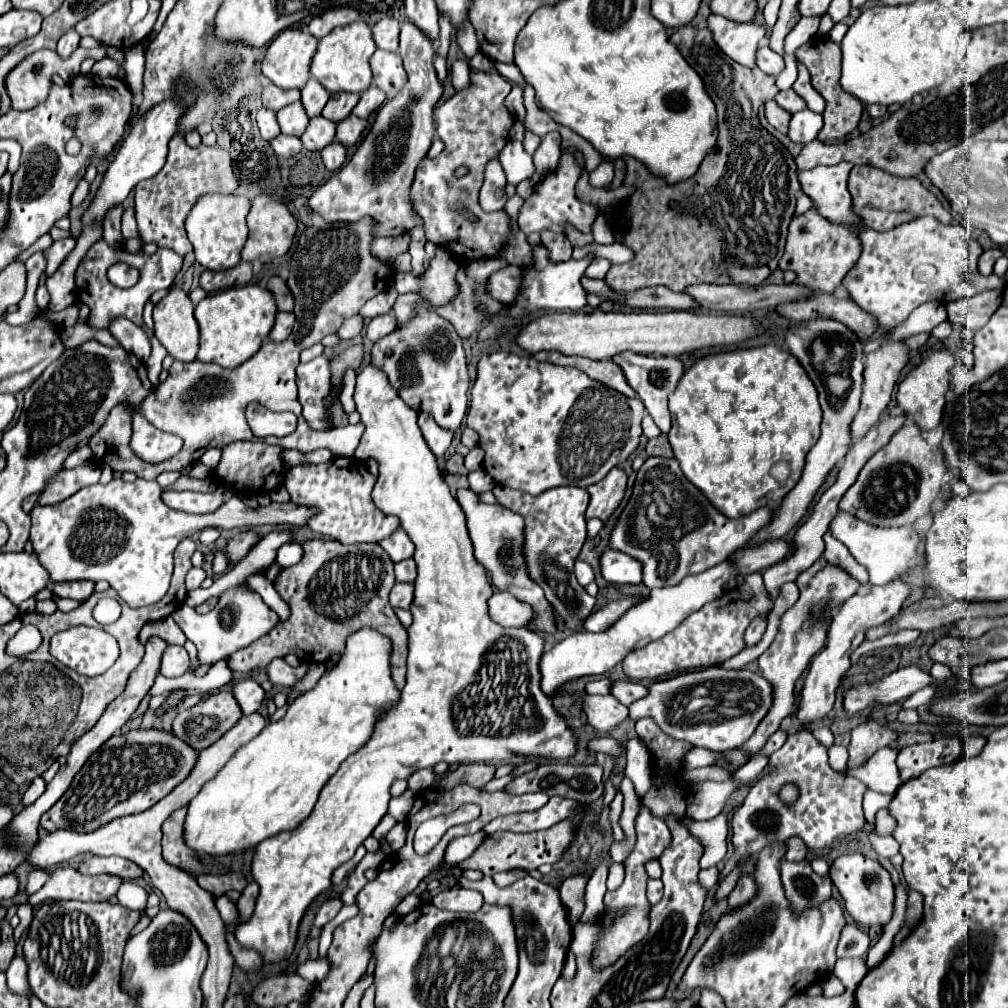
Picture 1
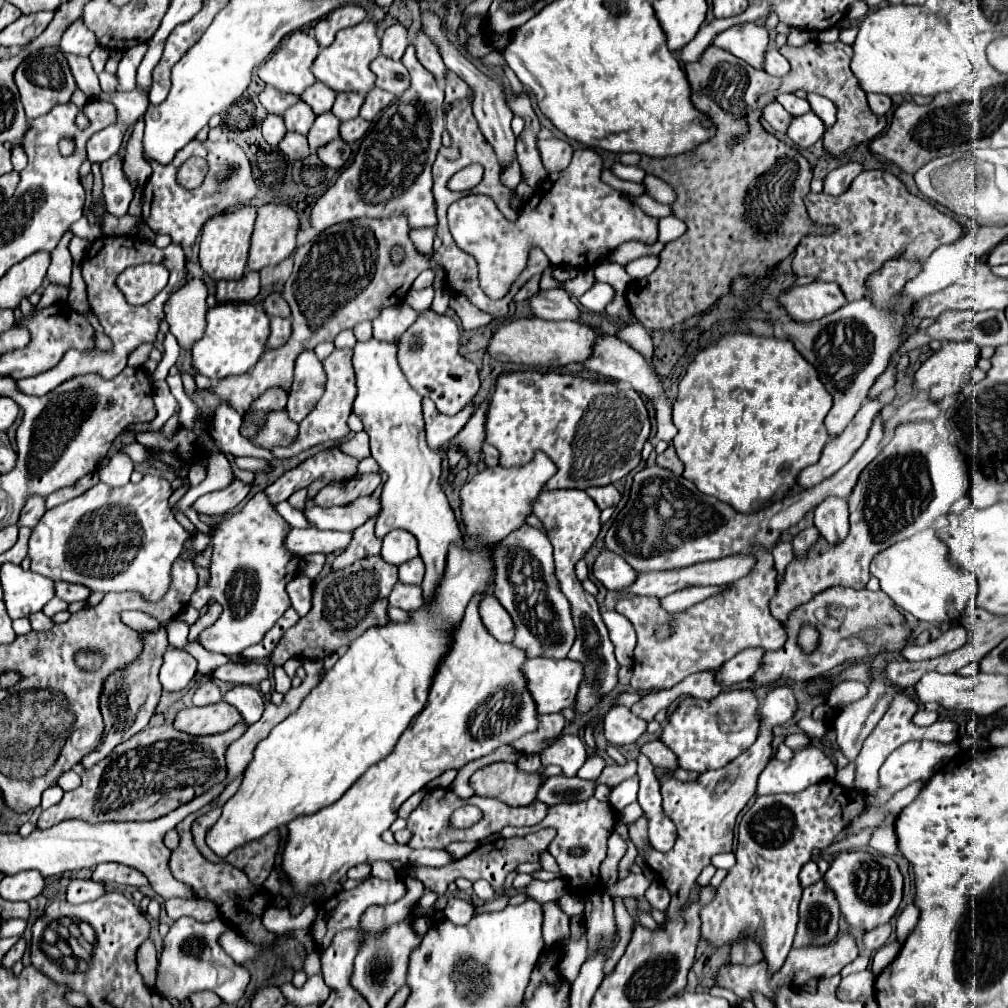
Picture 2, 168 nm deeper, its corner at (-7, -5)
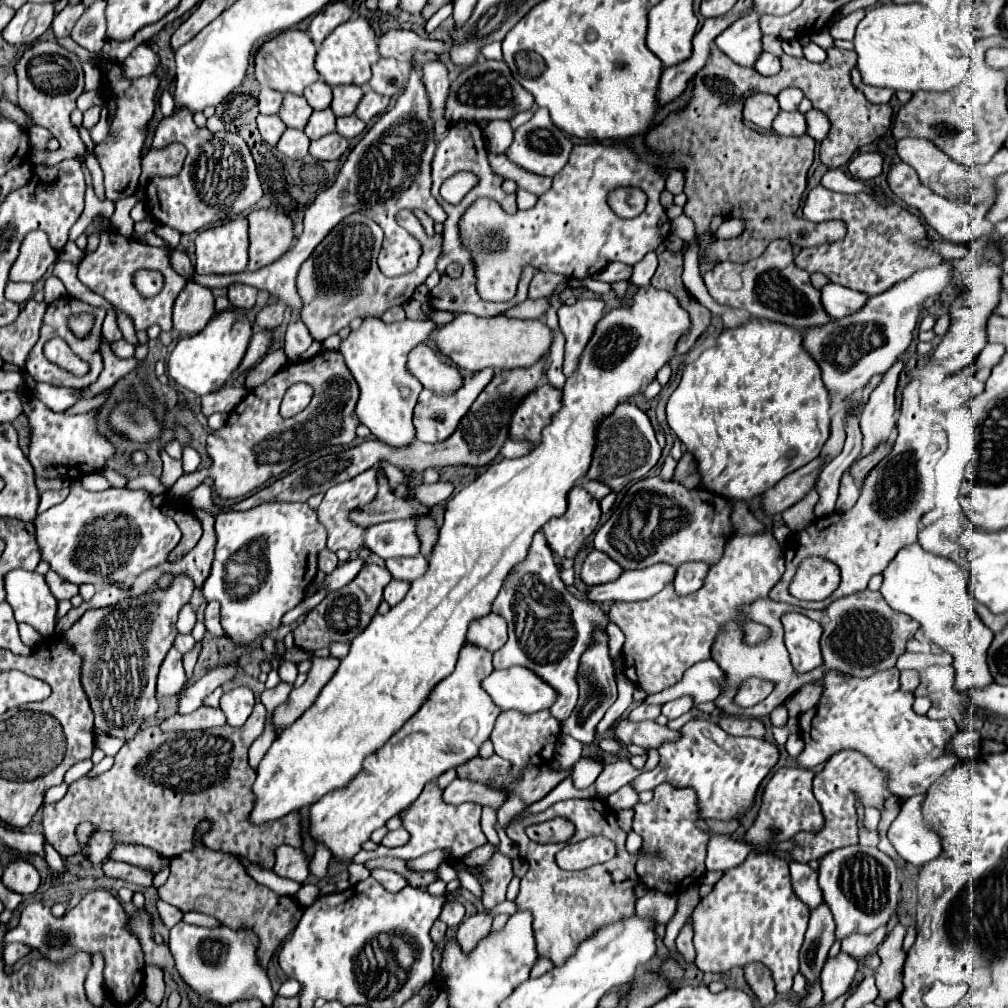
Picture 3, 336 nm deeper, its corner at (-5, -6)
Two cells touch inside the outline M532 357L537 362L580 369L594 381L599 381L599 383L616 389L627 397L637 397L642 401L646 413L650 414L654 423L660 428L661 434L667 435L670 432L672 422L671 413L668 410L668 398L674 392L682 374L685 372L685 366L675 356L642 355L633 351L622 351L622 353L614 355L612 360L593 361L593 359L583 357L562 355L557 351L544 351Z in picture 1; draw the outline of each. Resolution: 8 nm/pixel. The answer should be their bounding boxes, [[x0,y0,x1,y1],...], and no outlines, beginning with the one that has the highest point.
[[532,351,637,397],[614,351,685,435]]

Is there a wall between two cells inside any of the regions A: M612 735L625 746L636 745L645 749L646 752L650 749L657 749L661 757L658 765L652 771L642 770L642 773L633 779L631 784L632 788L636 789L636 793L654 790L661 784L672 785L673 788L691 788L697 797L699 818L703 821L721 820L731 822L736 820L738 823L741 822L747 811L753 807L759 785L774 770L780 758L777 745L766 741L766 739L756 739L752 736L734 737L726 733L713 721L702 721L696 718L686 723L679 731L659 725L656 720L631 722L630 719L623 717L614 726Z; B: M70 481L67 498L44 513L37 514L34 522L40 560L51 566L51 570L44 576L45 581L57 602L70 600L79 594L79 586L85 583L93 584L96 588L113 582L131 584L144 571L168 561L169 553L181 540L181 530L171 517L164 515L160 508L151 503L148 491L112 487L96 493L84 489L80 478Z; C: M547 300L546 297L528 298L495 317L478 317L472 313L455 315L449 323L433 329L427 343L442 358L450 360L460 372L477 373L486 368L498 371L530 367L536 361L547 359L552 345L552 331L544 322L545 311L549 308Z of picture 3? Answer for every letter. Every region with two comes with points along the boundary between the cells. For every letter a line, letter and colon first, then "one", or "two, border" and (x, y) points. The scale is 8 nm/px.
A: two, border (680, 731), (677, 740), (663, 742), (658, 747), (658, 750)
B: two, border (51, 570), (54, 570), (60, 576), (74, 582), (78, 586)
C: two, border (504, 314), (521, 319), (543, 319)

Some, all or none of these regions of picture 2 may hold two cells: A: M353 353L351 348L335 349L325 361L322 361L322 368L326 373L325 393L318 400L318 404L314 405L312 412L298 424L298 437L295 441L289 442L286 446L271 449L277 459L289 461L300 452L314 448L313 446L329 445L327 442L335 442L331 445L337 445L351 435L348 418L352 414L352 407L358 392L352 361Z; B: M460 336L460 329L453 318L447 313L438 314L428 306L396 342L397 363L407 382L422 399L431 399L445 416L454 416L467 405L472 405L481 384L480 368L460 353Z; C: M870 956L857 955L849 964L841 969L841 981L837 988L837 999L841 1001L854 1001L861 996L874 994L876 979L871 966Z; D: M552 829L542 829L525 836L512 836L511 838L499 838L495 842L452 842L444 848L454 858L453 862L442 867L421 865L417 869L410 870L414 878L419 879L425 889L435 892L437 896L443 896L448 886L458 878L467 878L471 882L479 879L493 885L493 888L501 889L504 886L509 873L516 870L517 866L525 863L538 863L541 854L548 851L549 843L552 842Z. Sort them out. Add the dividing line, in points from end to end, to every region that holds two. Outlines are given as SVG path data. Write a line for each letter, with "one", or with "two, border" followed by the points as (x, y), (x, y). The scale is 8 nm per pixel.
A: one
B: one
C: two, border (869, 967), (855, 972), (842, 977)
D: two, border (480, 842), (477, 847), (463, 857), (454, 859)

